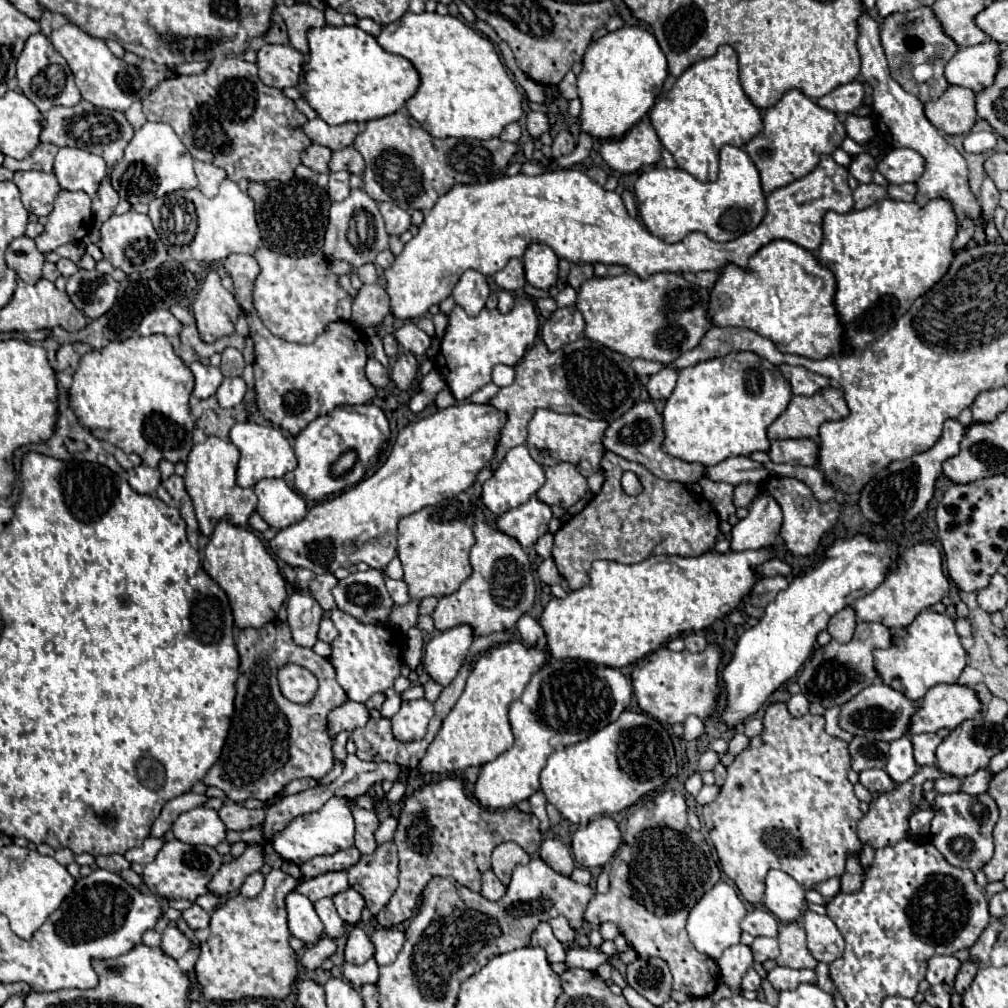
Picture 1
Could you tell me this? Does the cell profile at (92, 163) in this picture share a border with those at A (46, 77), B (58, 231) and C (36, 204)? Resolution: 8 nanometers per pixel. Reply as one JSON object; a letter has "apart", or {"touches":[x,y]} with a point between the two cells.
{"A":"apart","B":{"touches":[76,191]},"C":{"touches":[57,180]}}

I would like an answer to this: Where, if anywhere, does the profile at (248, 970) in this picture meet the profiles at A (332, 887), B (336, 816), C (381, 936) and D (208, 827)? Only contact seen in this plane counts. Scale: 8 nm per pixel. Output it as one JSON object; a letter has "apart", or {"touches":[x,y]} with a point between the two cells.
{"A":{"touches":[318,875]},"B":{"touches":[326,854]},"C":"apart","D":"apart"}

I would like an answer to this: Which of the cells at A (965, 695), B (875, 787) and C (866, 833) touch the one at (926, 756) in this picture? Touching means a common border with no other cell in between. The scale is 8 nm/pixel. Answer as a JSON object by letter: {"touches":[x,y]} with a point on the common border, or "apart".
{"A":{"touches":[922,732]},"B":"apart","C":{"touches":[927,764]}}

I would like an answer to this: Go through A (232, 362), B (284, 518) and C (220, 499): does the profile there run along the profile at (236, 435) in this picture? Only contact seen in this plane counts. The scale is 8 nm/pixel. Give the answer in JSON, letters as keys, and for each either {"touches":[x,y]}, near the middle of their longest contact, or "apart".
{"A":"apart","B":{"touches":[267,478]},"C":{"touches":[237,466]}}

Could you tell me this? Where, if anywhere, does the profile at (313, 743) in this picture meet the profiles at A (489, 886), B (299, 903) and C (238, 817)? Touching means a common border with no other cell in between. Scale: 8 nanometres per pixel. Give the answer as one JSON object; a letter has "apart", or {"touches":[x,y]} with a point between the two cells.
{"A":"apart","B":"apart","C":{"touches":[234,801]}}

